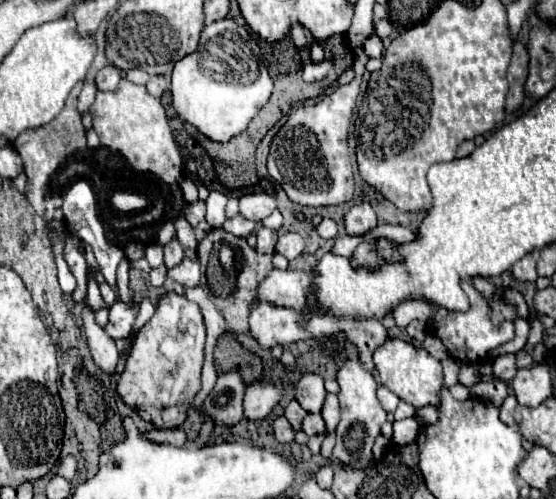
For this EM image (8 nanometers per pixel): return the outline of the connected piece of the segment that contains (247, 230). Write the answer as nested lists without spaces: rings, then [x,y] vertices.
[[[236,215],[236,217],[232,217],[232,219],[226,219],[226,223],[224,223],[222,227],[224,227],[226,231],[230,231],[232,235],[244,237],[244,239],[246,239],[250,233],[256,231],[256,223],[244,219],[242,215]]]

